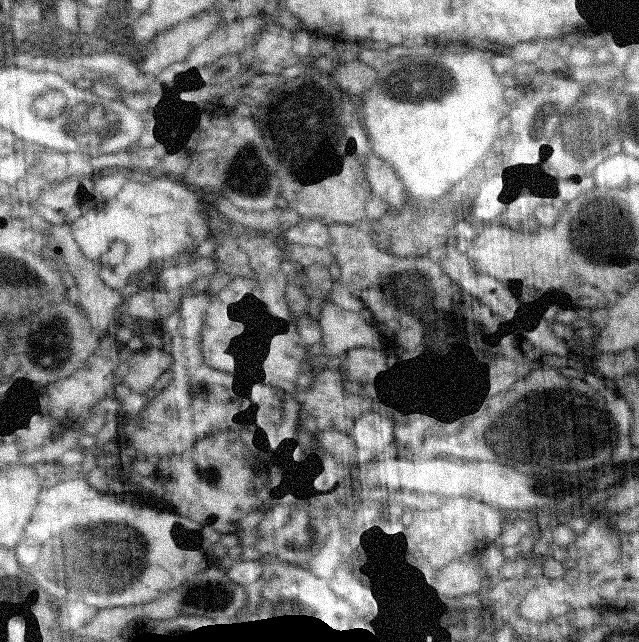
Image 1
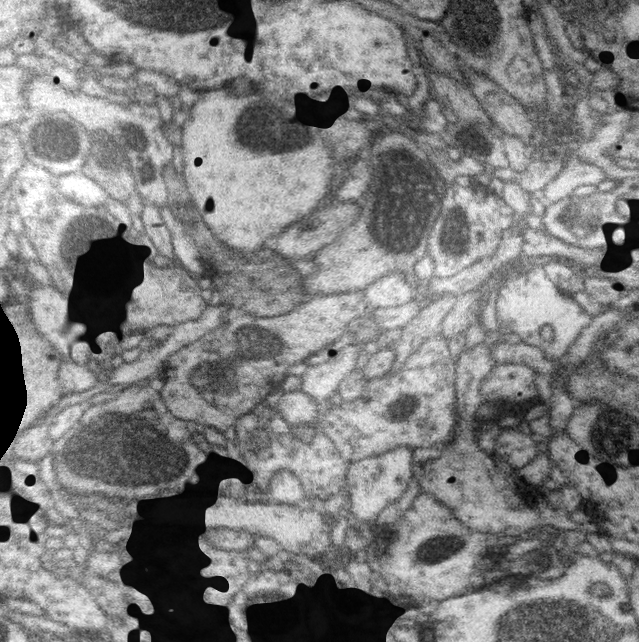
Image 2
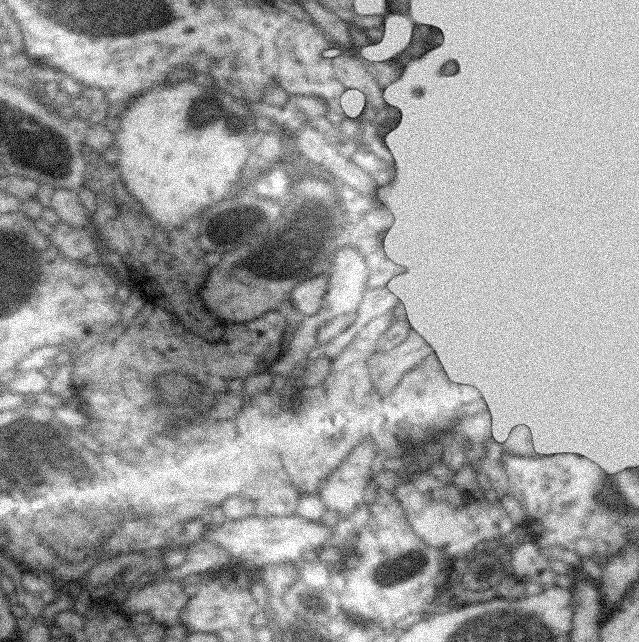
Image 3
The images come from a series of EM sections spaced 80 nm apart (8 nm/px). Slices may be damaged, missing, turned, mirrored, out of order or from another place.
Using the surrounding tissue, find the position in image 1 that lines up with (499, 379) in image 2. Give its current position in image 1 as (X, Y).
(164, 302)

